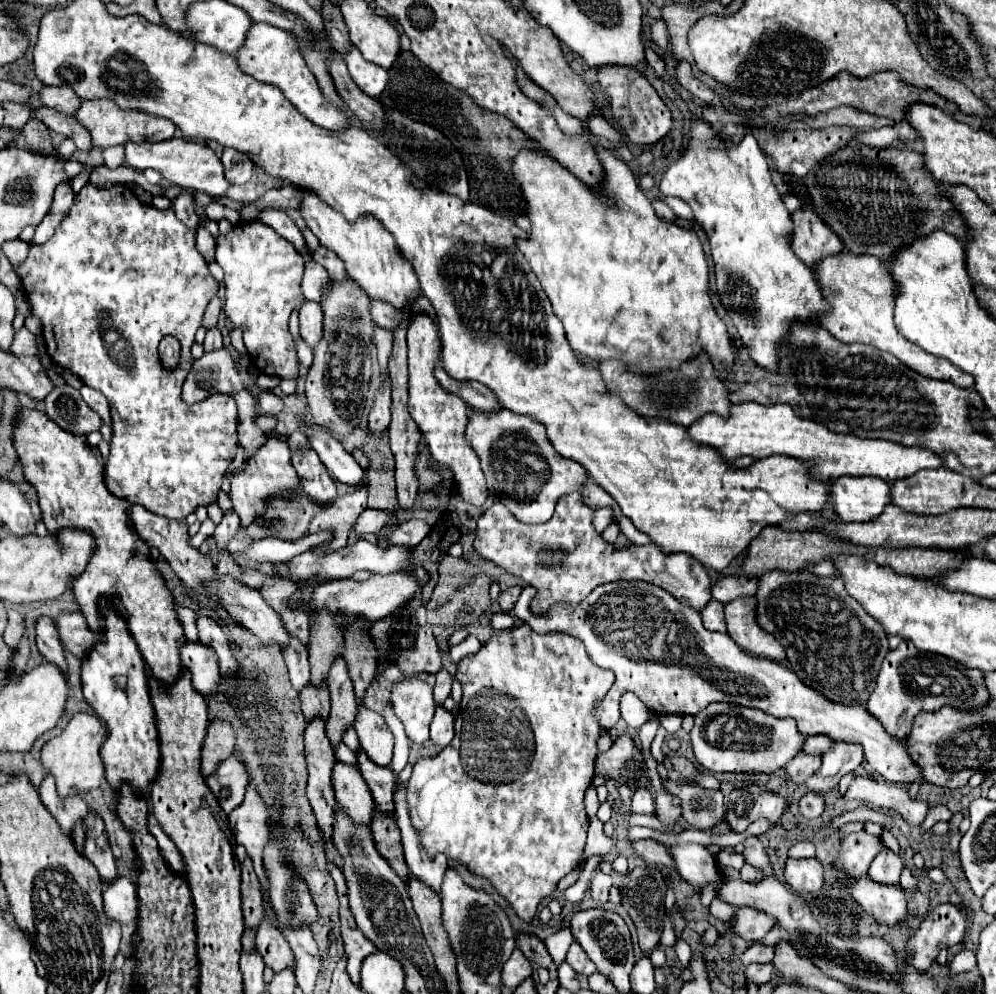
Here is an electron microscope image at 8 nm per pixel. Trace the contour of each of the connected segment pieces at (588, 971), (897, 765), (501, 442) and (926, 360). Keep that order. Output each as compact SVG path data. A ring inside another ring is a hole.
M574 941L568 949L568 955L566 955L566 963L576 971L576 973L582 973L582 975L592 975L596 971L596 965L584 955L584 949Z
M612 581L612 583L600 585L582 603L578 603L578 607L554 607L554 611L550 611L550 615L546 615L546 619L536 617L530 611L530 603L534 597L536 597L534 587L522 589L522 593L514 605L516 617L520 617L524 623L528 623L538 633L564 631L568 635L580 637L586 645L590 659L594 659L594 663L598 663L600 667L614 671L616 681L596 711L602 727L610 729L616 725L616 721L620 719L618 703L626 691L632 691L634 695L638 695L646 703L646 707L650 707L658 715L664 715L664 713L696 715L712 701L726 701L726 703L734 703L734 705L754 707L754 709L760 709L774 717L792 717L798 721L798 729L804 735L822 733L822 735L830 735L838 741L858 743L864 747L870 771L882 775L886 781L900 783L900 785L926 783L922 769L912 761L906 747L902 747L902 743L898 743L898 739L890 739L890 735L886 735L886 731L882 731L882 725L878 723L878 719L874 719L870 715L870 711L866 711L864 705L834 703L834 701L822 697L820 691L812 691L812 687L806 687L806 683L802 683L802 679L798 679L798 675L794 675L794 671L790 671L770 659L752 657L750 653L742 651L728 633L708 631L702 625L702 617L698 611L682 605L668 591L664 591L652 583Z
M506 409L492 415L472 411L466 439L480 457L488 491L504 499L510 513L522 519L522 523L546 523L554 515L558 499L562 495L582 493L590 479L584 467L572 463L554 449L546 435L546 427L530 419L530 415L518 415Z
M854 253L830 255L818 261L814 275L818 287L824 291L824 297L828 297L828 307L830 307L826 313L822 313L822 319L818 319L818 323L826 331L830 331L838 341L878 347L880 351L894 355L898 361L906 363L906 367L910 367L912 371L924 377L952 381L956 387L962 389L970 389L974 385L972 375L968 375L960 367L954 367L946 359L938 359L922 351L918 345L910 343L896 331L894 283L890 275L886 275L886 267L880 263L880 259L874 259L874 255L854 255Z

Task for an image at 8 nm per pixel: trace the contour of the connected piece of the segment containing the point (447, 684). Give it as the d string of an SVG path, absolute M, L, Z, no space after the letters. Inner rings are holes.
M442 669L436 673L436 685L434 685L434 701L438 705L444 703L444 699L450 695L450 687L452 687L452 675Z

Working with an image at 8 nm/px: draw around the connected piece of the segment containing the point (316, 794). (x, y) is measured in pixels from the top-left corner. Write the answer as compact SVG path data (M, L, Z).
M314 719L314 723L308 723L306 725L306 731L304 731L304 745L306 745L306 765L308 765L308 787L306 787L306 795L310 799L310 805L316 813L316 819L318 819L318 825L322 827L324 831L324 837L326 837L326 855L332 863L336 863L338 867L342 865L342 861L338 859L332 843L330 843L330 835L332 835L332 815L334 815L334 809L336 809L336 799L334 799L334 789L330 785L330 773L332 773L332 765L334 765L334 751L332 751L332 745L330 745L330 739L326 737L326 723L322 723L322 719Z

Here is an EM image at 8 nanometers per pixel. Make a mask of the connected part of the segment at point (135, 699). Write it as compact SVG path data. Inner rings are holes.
M102 597L98 601L98 615L102 615L102 631L98 633L98 641L82 659L82 691L84 699L106 729L100 747L104 777L114 791L118 791L118 787L128 781L140 795L148 795L148 785L158 771L160 747L146 683L146 663L142 661L126 621L114 611L110 599Z

